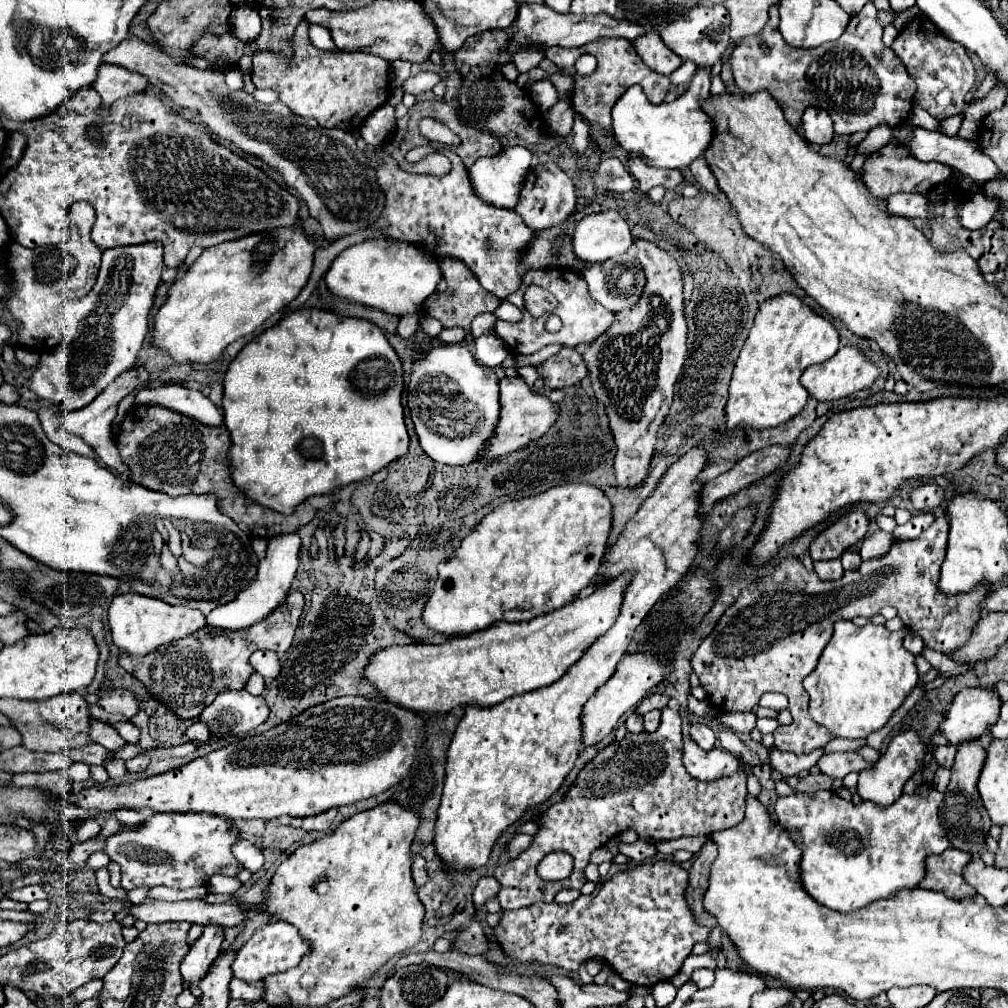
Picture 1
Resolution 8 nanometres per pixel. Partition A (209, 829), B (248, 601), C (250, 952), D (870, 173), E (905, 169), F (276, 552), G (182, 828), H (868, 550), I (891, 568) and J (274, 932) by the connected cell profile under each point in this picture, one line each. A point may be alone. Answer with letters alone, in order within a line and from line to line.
A G
B F
C J
D E
H
I

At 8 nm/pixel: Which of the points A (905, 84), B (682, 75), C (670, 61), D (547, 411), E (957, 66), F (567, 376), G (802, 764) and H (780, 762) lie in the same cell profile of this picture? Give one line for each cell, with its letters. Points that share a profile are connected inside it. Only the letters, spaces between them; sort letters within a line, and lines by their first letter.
A
B
C
D
E
F
G H

